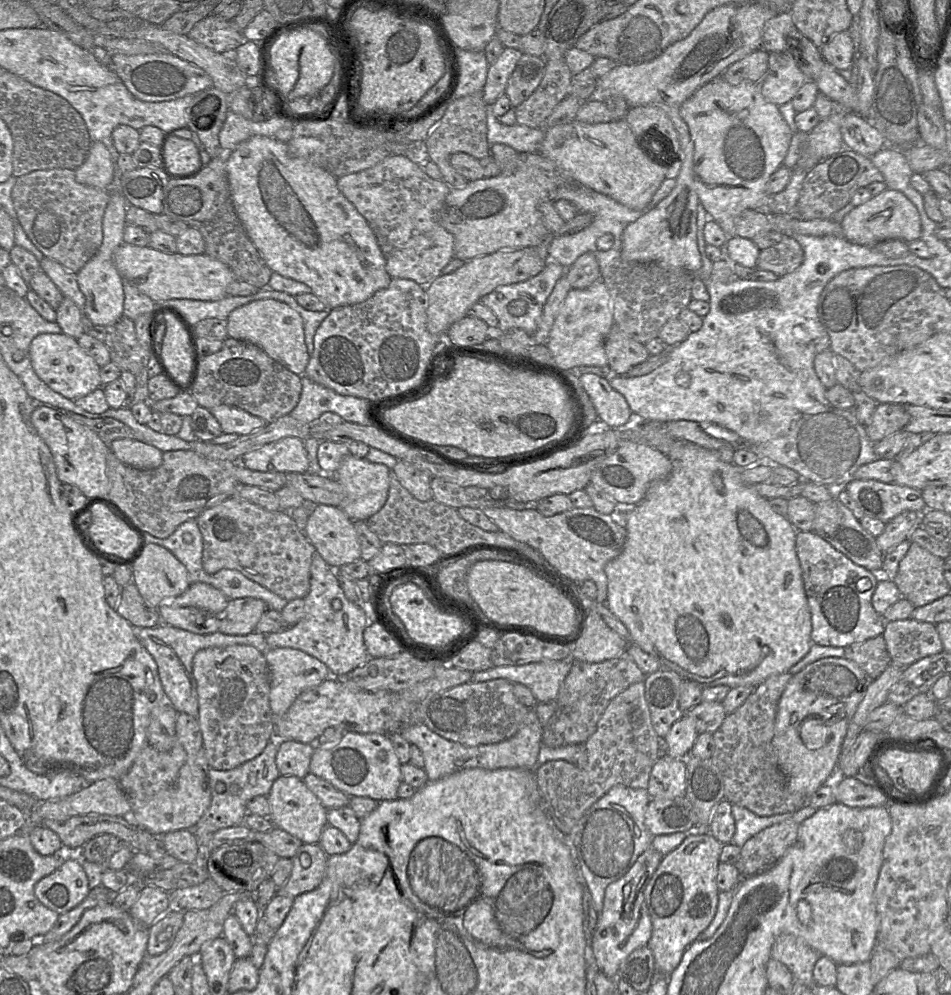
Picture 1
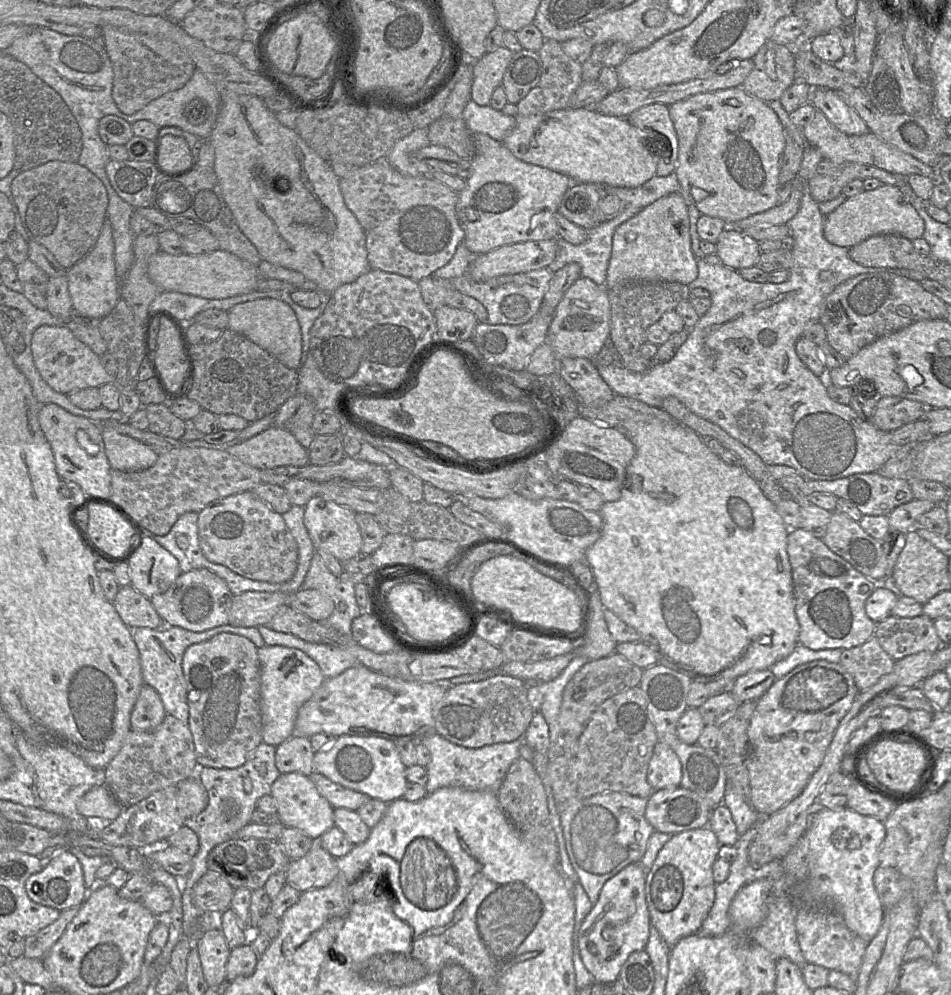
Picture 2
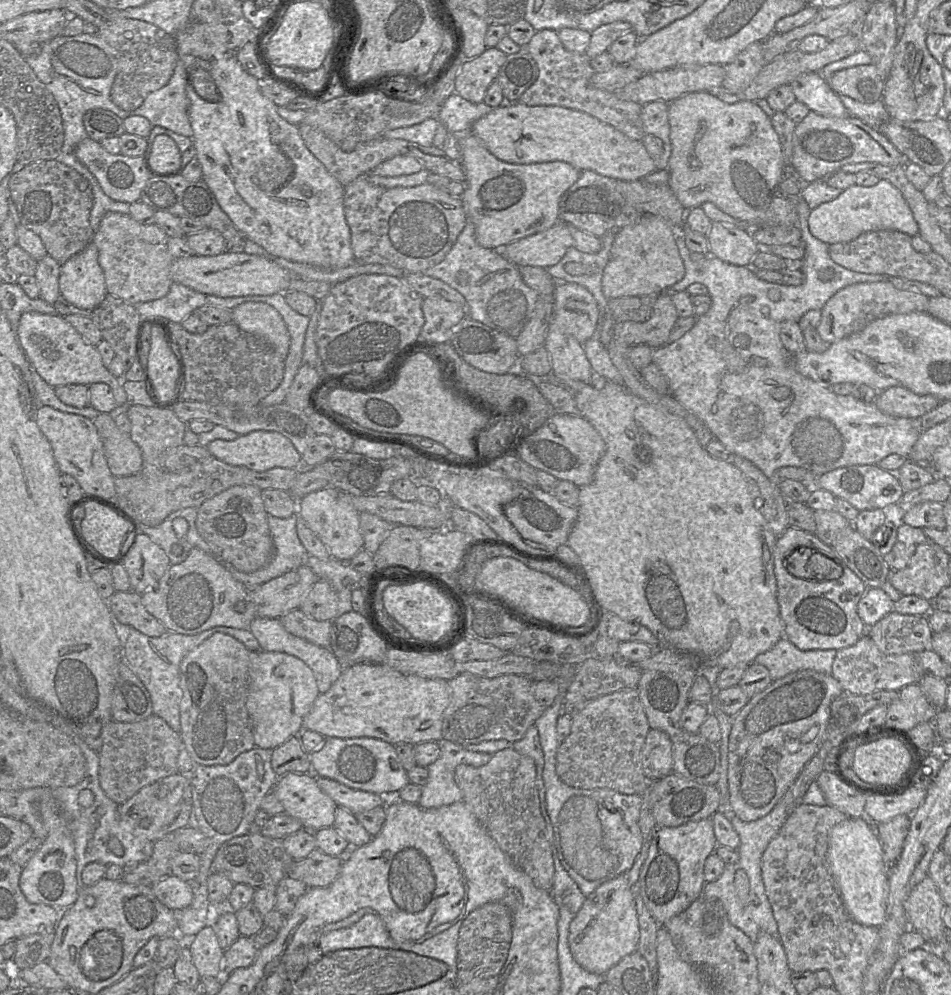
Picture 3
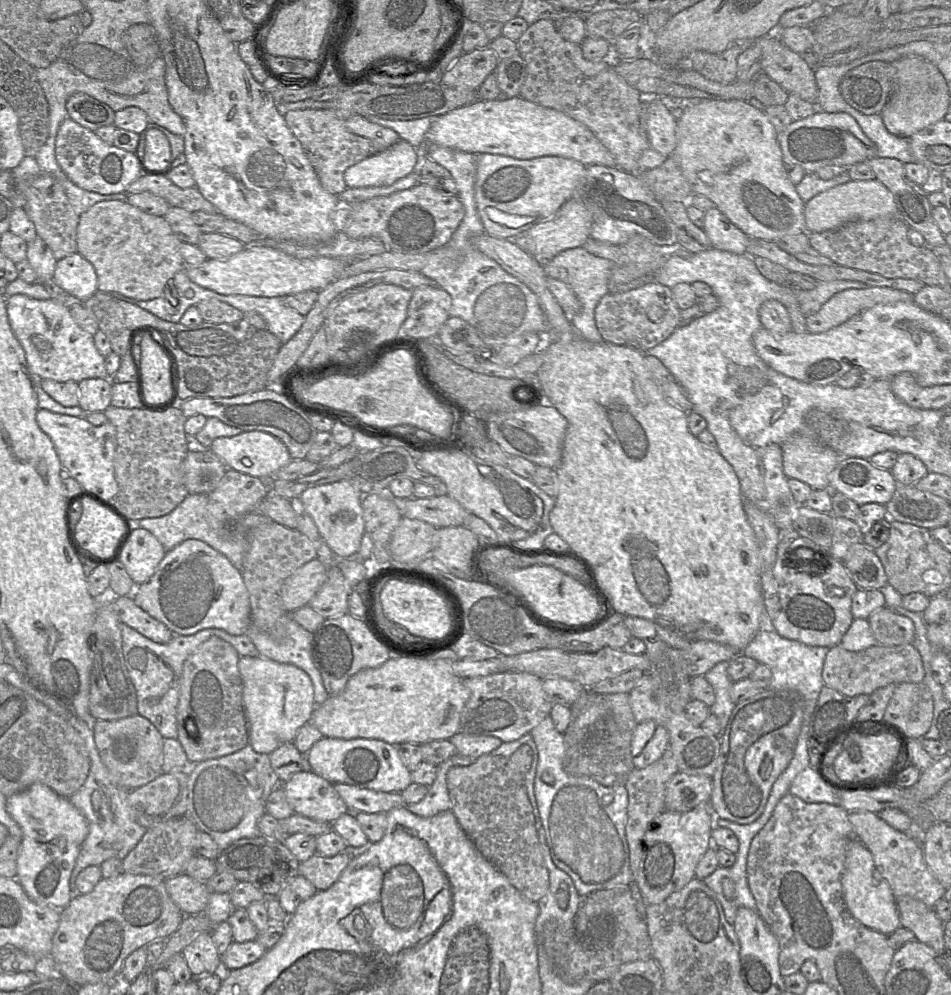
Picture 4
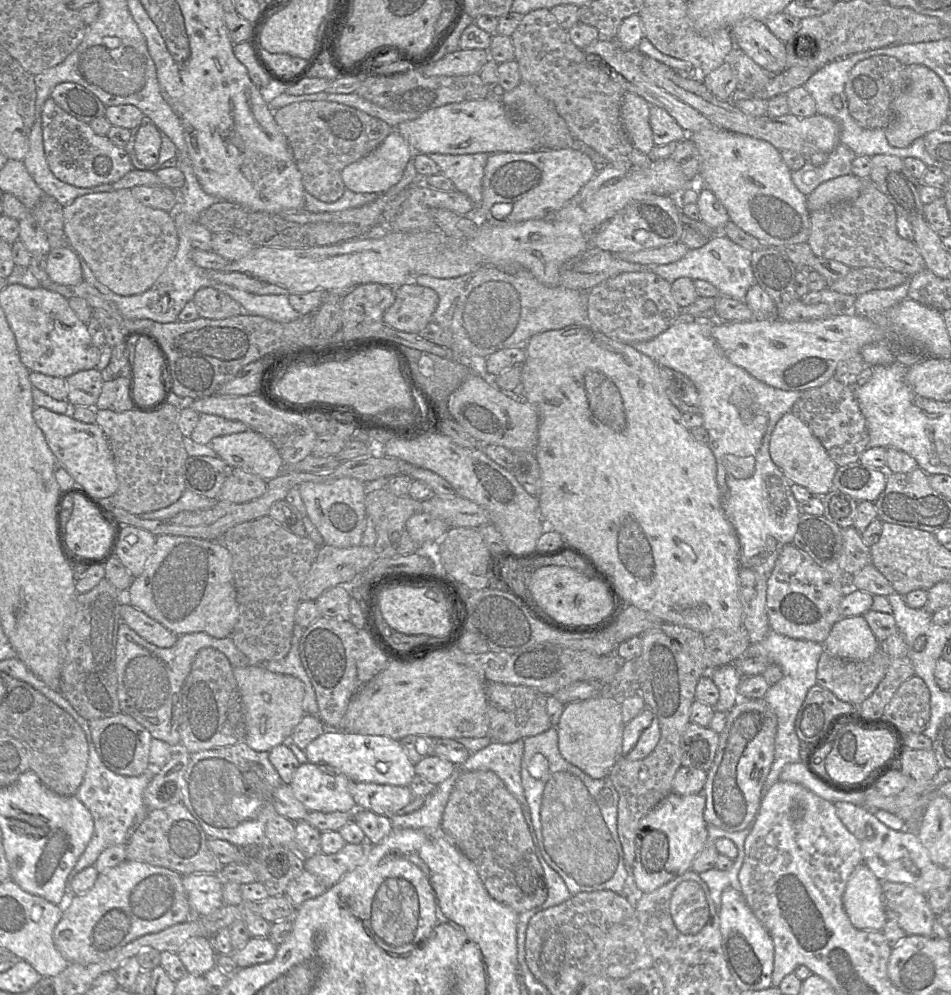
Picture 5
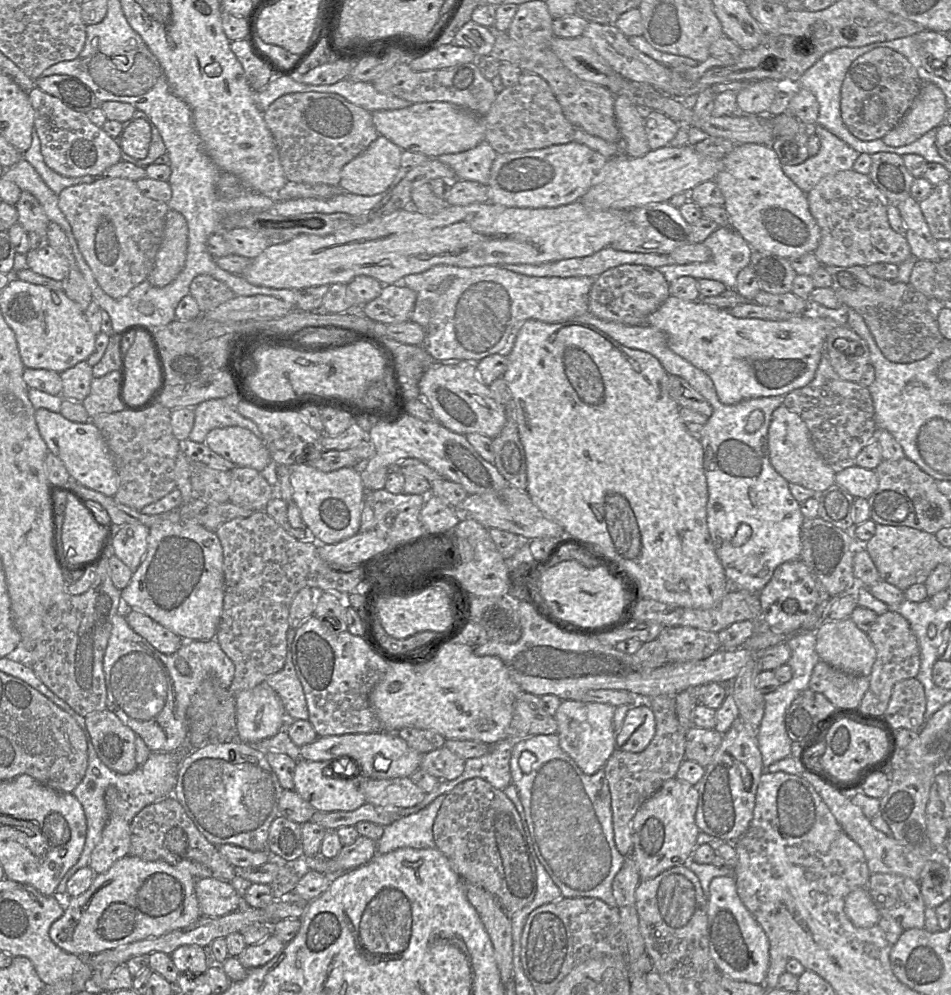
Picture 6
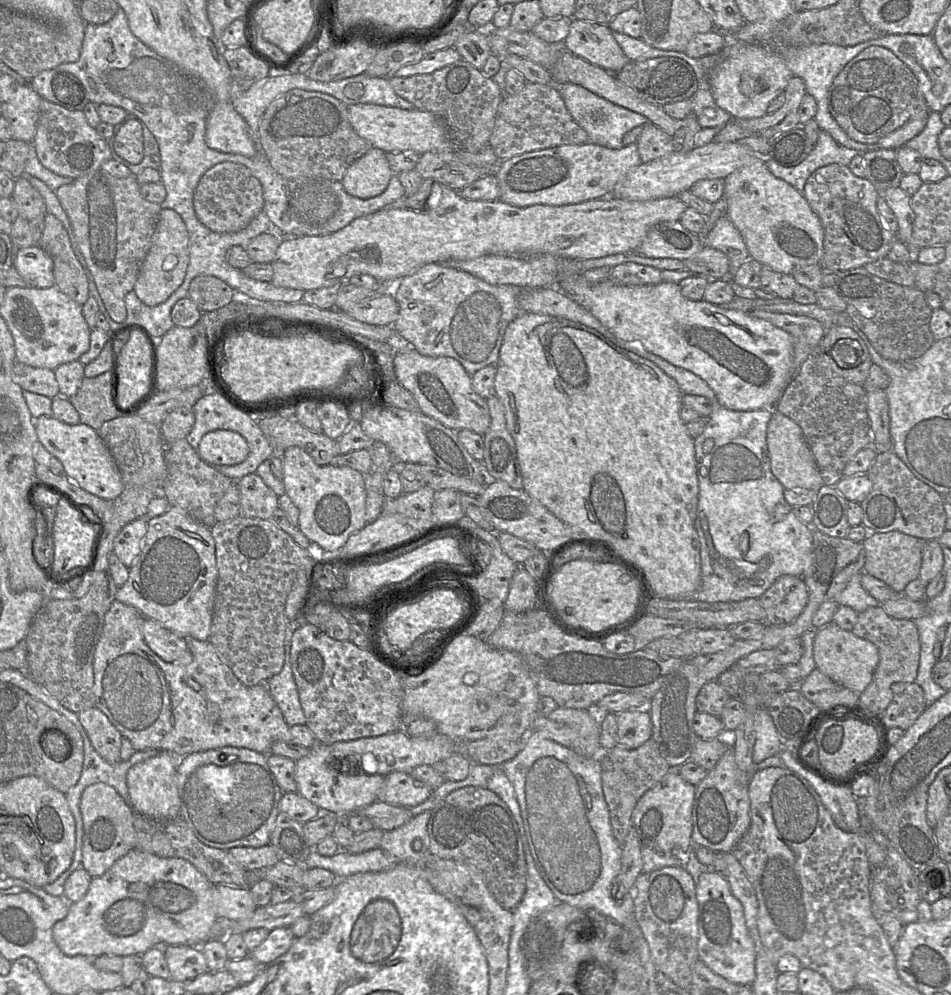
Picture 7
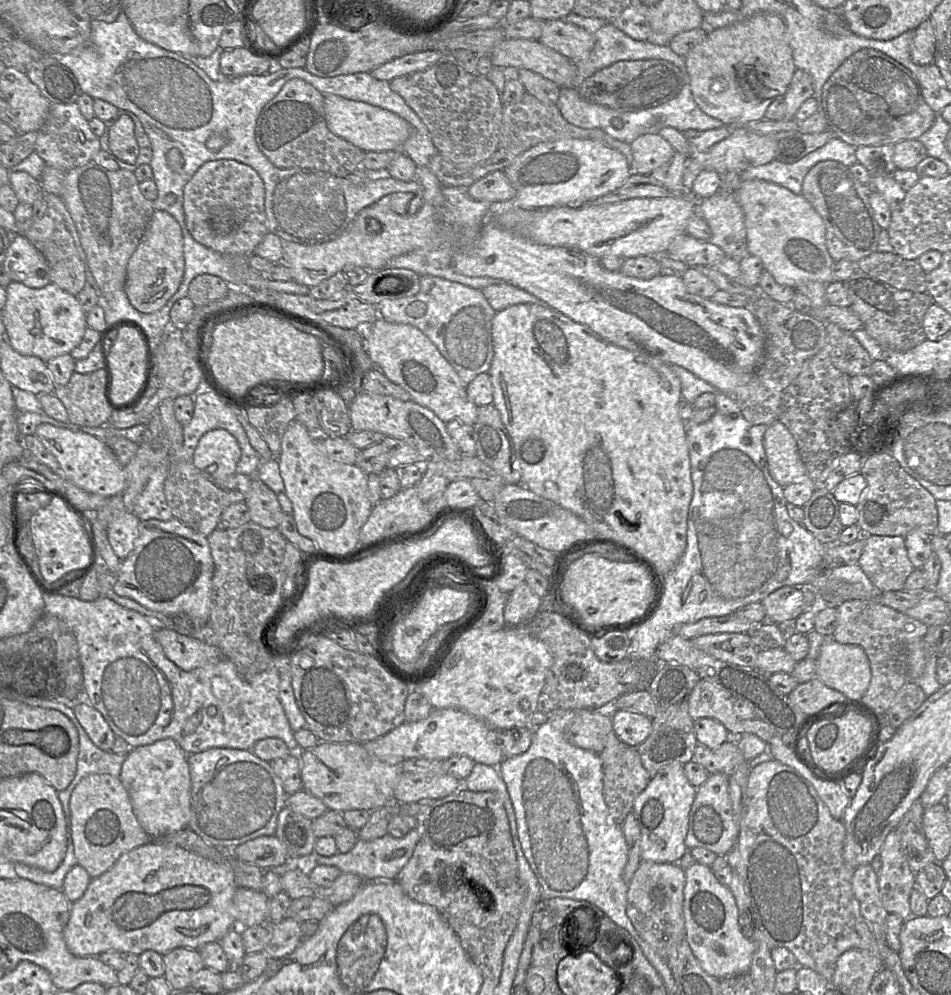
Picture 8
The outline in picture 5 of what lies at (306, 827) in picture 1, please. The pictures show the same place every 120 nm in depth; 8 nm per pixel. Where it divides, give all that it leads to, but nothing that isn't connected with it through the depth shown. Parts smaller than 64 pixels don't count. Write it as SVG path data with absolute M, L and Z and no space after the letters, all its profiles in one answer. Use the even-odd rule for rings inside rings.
M300 764L289 784L293 795L308 812L355 812L356 803L349 793L350 781L318 765Z

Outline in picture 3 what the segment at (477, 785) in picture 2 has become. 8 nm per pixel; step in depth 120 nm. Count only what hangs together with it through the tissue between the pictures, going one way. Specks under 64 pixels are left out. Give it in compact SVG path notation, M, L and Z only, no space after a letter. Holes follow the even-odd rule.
M446 739L435 741L440 748L438 759L427 766L428 779L422 788L417 803L424 809L438 808L462 801L462 792L454 780L454 771L459 764L480 767L487 764L493 754L473 752Z

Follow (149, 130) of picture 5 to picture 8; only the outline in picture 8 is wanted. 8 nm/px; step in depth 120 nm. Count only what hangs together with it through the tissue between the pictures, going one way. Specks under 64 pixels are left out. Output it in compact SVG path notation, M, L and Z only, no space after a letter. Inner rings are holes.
M120 112L110 121L112 125L109 129L109 147L112 154L126 163L134 164L140 150L135 137L134 121Z

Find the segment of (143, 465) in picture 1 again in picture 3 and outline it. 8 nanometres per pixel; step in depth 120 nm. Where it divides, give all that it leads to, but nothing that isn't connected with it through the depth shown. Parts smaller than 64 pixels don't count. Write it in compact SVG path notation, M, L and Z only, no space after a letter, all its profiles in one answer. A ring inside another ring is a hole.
M100 413L94 425L103 442L108 467L114 477L125 477L140 472L143 458L141 449L129 433L122 432L109 413Z

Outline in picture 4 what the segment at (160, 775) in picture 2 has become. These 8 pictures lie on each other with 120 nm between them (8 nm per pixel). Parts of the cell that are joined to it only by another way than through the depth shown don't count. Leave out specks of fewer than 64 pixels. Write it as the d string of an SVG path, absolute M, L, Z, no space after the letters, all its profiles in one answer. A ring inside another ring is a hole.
M136 714L118 720L97 720L93 724L93 733L101 761L118 787L133 790L163 773L164 738L145 717Z

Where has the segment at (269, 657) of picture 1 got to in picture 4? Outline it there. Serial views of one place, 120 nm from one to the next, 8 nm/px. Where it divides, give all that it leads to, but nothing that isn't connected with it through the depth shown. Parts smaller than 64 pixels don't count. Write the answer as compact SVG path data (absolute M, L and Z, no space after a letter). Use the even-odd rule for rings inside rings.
M240 656L238 668L242 679L243 708L248 722L248 744L255 752L270 754L287 742L293 742L298 730L310 721L316 707L313 683L302 669L261 656Z

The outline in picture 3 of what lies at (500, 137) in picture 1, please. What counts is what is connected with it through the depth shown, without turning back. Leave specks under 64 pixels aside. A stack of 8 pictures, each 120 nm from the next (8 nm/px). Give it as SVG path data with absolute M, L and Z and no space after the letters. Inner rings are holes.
M454 92L441 105L437 120L455 136L469 135L473 124L492 111L492 107L473 103Z

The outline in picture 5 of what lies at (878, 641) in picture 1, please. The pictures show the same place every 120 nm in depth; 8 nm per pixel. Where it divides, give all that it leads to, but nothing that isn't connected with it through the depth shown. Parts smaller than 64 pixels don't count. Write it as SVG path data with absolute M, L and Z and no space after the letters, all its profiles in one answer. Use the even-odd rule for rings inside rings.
M879 647L868 659L863 661L840 658L824 649L817 666L816 685L828 689L841 701L859 706L877 688L884 678L889 665L888 654Z

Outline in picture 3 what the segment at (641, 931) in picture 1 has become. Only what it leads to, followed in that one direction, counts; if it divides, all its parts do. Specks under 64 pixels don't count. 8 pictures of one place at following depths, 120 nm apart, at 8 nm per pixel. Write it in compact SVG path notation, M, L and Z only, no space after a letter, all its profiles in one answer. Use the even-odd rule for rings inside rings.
M622 874L594 890L571 921L569 947L575 961L585 970L605 975L623 957L637 951L639 923L634 901L634 887Z

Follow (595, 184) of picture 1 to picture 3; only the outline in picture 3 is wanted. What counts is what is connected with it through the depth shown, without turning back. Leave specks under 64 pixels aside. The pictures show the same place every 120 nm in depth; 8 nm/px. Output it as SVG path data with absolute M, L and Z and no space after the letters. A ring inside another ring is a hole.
M519 101L509 107L498 106L478 119L473 124L471 133L481 139L496 158L511 164L563 161L580 171L592 170L600 175L627 182L641 180L656 170L655 163L641 140L631 139L585 112L562 106L527 106Z

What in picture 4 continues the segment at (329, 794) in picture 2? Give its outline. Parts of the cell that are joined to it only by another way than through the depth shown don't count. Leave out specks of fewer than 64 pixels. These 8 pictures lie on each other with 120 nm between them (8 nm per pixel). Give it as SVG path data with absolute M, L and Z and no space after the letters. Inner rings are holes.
M343 783L333 785L348 812L387 813L403 805L402 796L397 792L379 792Z

